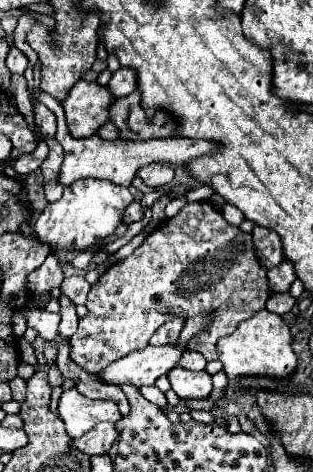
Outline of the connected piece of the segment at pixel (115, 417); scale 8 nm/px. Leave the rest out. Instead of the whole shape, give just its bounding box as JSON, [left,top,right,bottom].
[58,387,122,439]

